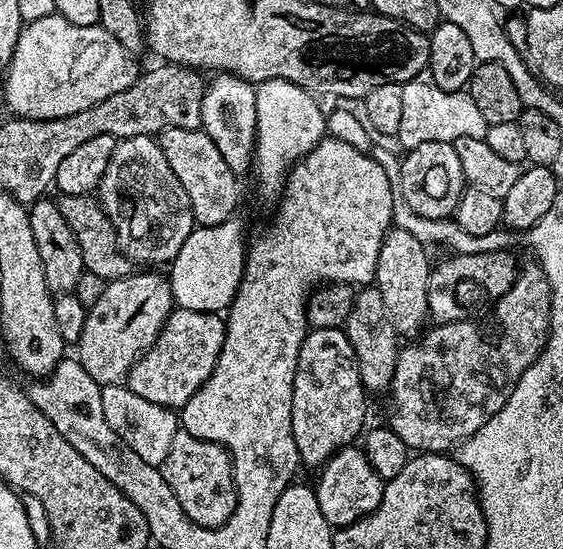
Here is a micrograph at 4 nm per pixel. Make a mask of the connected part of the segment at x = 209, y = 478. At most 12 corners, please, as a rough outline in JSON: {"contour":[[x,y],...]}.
{"contour":[[180,428],[160,469],[197,526],[232,516],[231,455]]}

